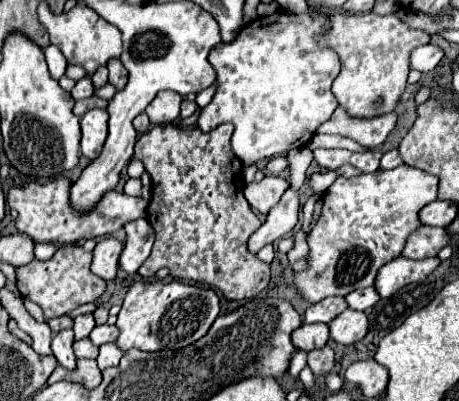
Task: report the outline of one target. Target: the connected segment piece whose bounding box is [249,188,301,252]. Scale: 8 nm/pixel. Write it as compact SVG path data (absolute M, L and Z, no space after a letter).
M293 188L283 194L279 204L267 214L267 220L261 224L261 228L251 236L251 252L259 252L265 244L287 236L295 228L295 224L299 222L299 196L301 192Z

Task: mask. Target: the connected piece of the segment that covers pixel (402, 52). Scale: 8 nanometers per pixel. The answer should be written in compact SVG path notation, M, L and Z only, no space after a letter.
M375 12L331 16L331 30L323 38L327 38L327 44L335 48L341 58L341 72L333 82L333 94L339 106L363 118L393 112L407 86L409 52L429 42L427 32L409 28L395 14L379 16Z

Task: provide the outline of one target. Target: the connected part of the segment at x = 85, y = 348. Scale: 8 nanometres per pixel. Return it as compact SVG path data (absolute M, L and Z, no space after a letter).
M83 338L83 340L75 342L75 356L77 358L97 358L99 348L89 338Z

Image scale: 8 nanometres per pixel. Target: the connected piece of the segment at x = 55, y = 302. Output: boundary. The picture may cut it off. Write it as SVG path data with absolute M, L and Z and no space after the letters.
M67 244L61 246L53 258L49 260L33 260L25 266L17 268L17 288L23 298L35 302L37 306L43 308L43 314L47 320L55 316L63 316L71 312L73 308L95 302L103 292L105 292L105 280L95 276L89 266L91 266L93 254L85 252L83 246L79 244Z

